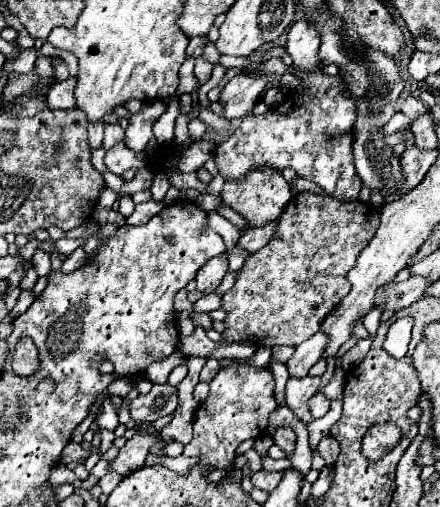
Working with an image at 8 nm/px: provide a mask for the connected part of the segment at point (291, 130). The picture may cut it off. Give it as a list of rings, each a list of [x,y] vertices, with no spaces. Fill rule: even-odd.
[[[304,17],[296,19],[286,37],[286,51],[292,55],[294,67],[306,71],[302,77],[304,87],[296,95],[290,95],[284,103],[270,107],[268,113],[246,117],[240,127],[222,145],[218,145],[214,159],[224,179],[238,181],[244,173],[264,165],[276,171],[292,167],[298,175],[312,179],[312,183],[320,185],[336,199],[358,199],[362,181],[354,169],[352,157],[356,105],[352,99],[342,95],[340,77],[328,77],[318,69],[318,47],[320,33],[314,23]]]

